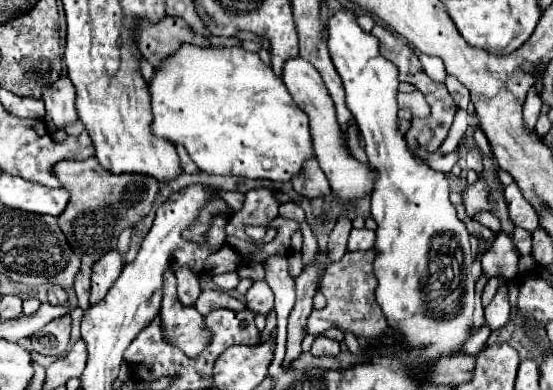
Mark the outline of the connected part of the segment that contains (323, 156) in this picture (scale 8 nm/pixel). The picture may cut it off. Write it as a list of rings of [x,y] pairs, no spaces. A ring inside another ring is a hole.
[[[295,56],[291,58],[287,64],[283,64],[283,76],[285,76],[285,86],[289,90],[289,94],[293,96],[295,104],[309,116],[309,124],[311,124],[311,134],[313,134],[313,148],[317,154],[317,162],[323,168],[331,190],[335,196],[339,196],[345,202],[353,202],[357,198],[369,196],[371,188],[375,186],[375,178],[377,172],[361,162],[357,162],[347,148],[343,146],[343,138],[341,138],[341,128],[337,124],[337,116],[335,116],[335,106],[331,102],[331,96],[327,94],[327,88],[323,86],[323,80],[319,78],[319,72],[303,58]]]

